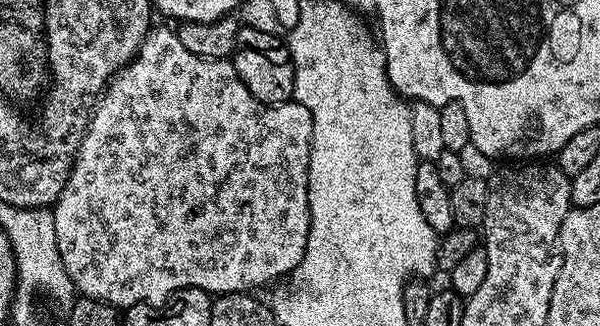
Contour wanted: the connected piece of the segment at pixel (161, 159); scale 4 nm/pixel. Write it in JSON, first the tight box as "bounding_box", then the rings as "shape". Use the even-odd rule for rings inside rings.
{"bounding_box":[51,27,313,310],"shape":[[[150,27],[148,34],[145,35],[143,42],[139,46],[139,50],[133,56],[133,60],[128,66],[121,68],[113,75],[109,85],[96,101],[89,118],[89,125],[81,139],[77,156],[73,159],[73,169],[69,172],[67,182],[63,186],[56,204],[52,205],[51,208],[55,218],[55,238],[59,242],[59,254],[63,258],[63,266],[71,278],[74,289],[81,296],[89,296],[93,300],[101,300],[105,304],[112,304],[118,310],[124,310],[136,304],[162,304],[172,292],[177,292],[181,288],[198,288],[210,294],[228,294],[231,292],[249,294],[257,290],[253,288],[261,288],[264,284],[269,283],[269,285],[272,285],[274,282],[288,277],[293,267],[303,258],[305,247],[307,246],[307,234],[309,233],[309,155],[311,154],[312,141],[313,119],[307,110],[307,106],[296,102],[286,102],[283,104],[264,104],[259,102],[259,98],[255,98],[255,94],[251,94],[251,90],[247,90],[247,86],[243,86],[243,82],[235,70],[232,59],[216,60],[215,58],[203,58],[199,54],[191,54],[191,50],[185,49],[183,42],[179,42],[176,31],[172,27]]]}

